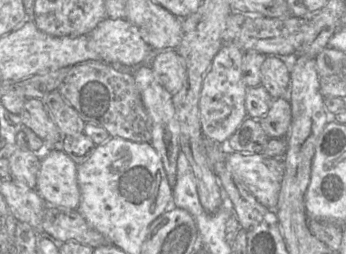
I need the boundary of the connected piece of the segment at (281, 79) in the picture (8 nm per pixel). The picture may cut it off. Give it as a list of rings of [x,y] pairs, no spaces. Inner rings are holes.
[[[268,55],[260,68],[261,85],[273,99],[286,97],[290,93],[290,66],[286,59]]]

